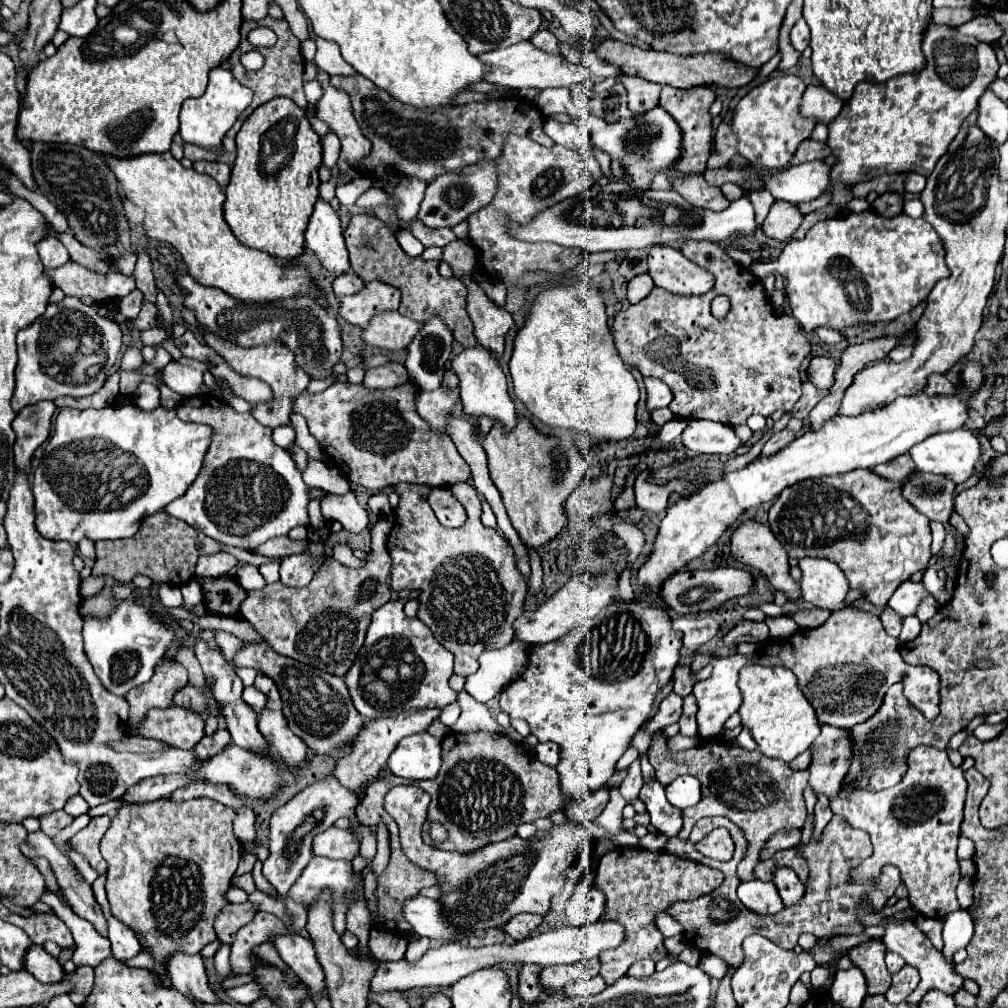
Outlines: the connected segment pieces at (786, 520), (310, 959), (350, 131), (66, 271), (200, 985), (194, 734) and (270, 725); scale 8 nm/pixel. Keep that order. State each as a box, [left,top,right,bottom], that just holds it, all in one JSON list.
[[768,470,930,608],[272,934,326,994],[316,72,372,178],[44,260,136,302],[166,952,220,1004],[138,706,206,750],[258,710,306,766]]

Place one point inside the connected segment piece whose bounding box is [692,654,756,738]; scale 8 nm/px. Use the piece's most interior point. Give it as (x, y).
(718, 697)

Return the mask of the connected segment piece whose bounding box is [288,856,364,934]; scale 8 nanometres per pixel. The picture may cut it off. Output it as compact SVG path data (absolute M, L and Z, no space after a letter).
M312 856L312 860L308 862L308 866L302 870L300 878L296 880L296 884L288 890L288 898L292 898L298 904L304 906L312 906L314 902L318 902L320 894L324 890L330 890L330 908L332 908L332 920L334 920L334 930L338 934L342 934L346 930L346 912L350 908L350 904L354 904L358 900L356 892L358 888L364 886L364 874L362 872L354 872L352 864L346 860L330 860L330 858L322 858L322 856Z

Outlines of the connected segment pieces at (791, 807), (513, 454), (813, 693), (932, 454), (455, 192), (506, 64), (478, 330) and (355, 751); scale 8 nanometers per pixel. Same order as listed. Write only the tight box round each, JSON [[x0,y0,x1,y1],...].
[[648,732,808,882],[482,418,586,550],[758,606,940,728],[910,428,980,484],[418,162,496,228],[478,42,588,88],[462,276,514,358],[336,708,442,790]]

